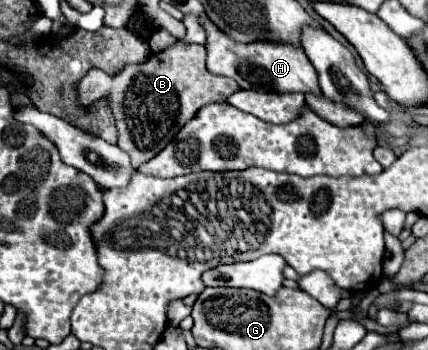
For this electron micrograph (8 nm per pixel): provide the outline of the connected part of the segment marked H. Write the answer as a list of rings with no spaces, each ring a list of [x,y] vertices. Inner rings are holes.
[[[208,17],[202,19],[208,41],[208,71],[214,75],[230,77],[234,79],[242,89],[250,91],[262,91],[262,93],[314,93],[322,95],[318,85],[318,75],[306,57],[306,53],[294,45],[280,45],[280,43],[234,43],[230,41],[214,23],[208,21]]]

